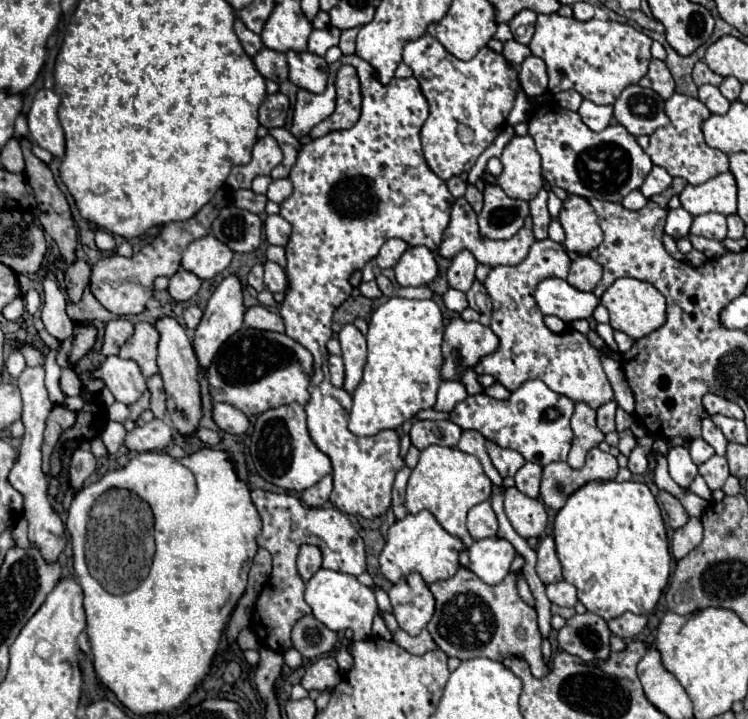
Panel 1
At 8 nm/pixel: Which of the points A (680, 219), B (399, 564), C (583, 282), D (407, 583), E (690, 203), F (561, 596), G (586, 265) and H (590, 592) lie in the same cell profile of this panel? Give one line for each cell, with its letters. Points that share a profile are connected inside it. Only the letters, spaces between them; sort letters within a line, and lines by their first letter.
A
B
C G
D
E
F
H

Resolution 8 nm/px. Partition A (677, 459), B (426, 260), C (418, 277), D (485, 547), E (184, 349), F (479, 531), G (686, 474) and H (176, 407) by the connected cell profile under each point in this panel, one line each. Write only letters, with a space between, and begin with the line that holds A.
A G
B C
D
E H
F

